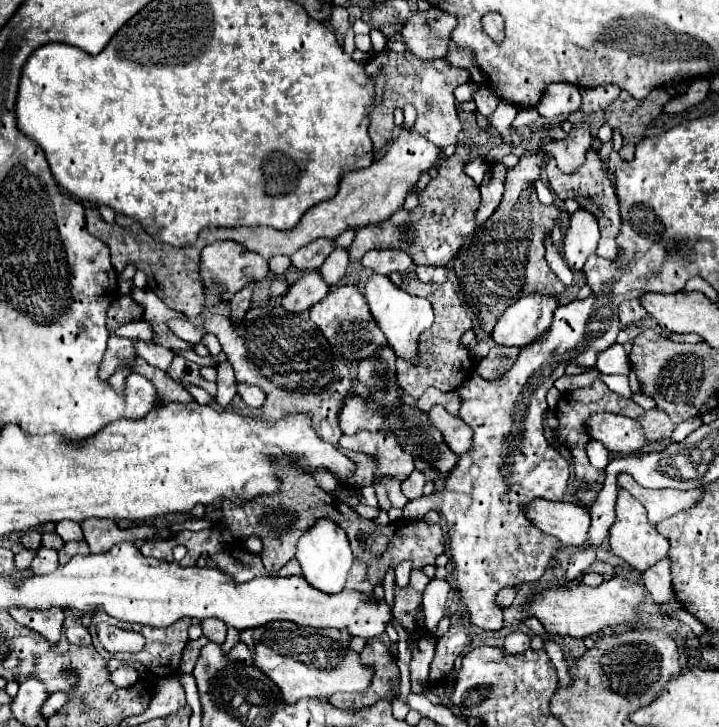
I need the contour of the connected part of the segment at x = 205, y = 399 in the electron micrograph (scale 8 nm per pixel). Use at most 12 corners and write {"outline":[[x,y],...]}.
{"outline":[[183,383],[195,402],[211,404],[213,398],[195,384]]}

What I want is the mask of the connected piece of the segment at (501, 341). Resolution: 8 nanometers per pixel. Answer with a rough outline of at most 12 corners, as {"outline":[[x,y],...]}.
{"outline":[[523,296],[501,314],[491,338],[525,348],[545,332],[561,300]]}

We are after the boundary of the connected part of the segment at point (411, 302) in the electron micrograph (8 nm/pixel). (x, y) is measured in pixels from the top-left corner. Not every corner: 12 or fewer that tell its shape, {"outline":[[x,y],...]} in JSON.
{"outline":[[373,274],[365,294],[395,356],[417,366],[433,324],[425,298]]}

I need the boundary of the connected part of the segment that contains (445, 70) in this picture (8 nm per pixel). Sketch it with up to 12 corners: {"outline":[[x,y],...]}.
{"outline":[[383,52],[369,136],[389,144],[393,110],[417,110],[415,130],[439,148],[457,144],[453,90],[467,70],[445,58]]}

